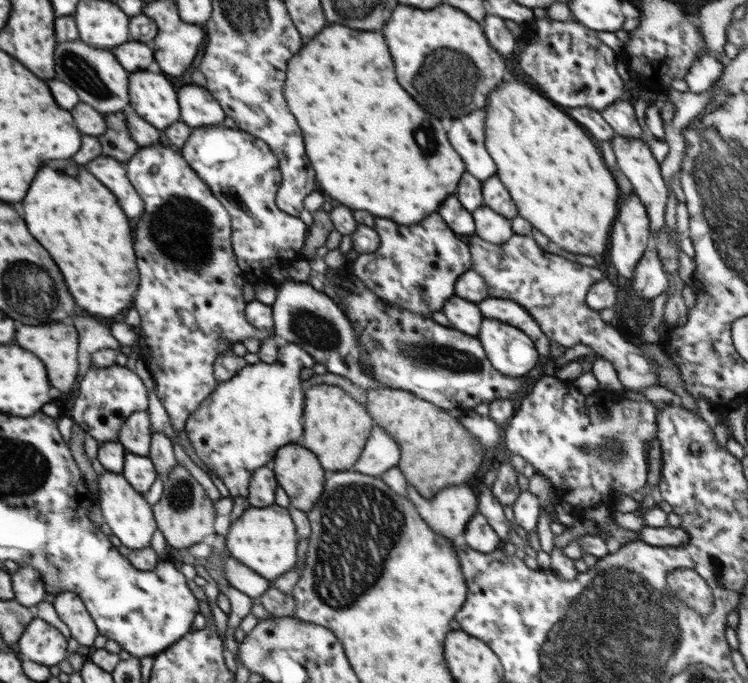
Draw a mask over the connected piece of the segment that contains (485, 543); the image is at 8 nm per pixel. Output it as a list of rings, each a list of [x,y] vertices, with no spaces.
[[[476,512],[466,526],[464,535],[469,548],[480,553],[492,553],[502,546],[502,541],[493,530],[487,519]]]

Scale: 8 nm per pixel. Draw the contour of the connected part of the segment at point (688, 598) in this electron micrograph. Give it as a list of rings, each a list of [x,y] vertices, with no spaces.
[[[681,568],[667,576],[671,594],[678,595],[696,613],[706,615],[714,609],[714,596],[708,584],[695,570]]]

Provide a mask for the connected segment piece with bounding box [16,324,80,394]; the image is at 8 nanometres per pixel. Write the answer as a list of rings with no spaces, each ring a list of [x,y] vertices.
[[[48,324],[48,326],[22,326],[16,344],[32,354],[40,354],[48,362],[48,374],[52,374],[52,386],[67,393],[78,377],[78,332],[74,326]]]

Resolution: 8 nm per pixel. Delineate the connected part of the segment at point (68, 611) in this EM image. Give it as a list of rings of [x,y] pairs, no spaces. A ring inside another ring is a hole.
[[[63,592],[53,597],[52,603],[58,616],[70,628],[72,637],[80,646],[92,647],[94,638],[98,636],[98,630],[83,599],[74,592]]]

